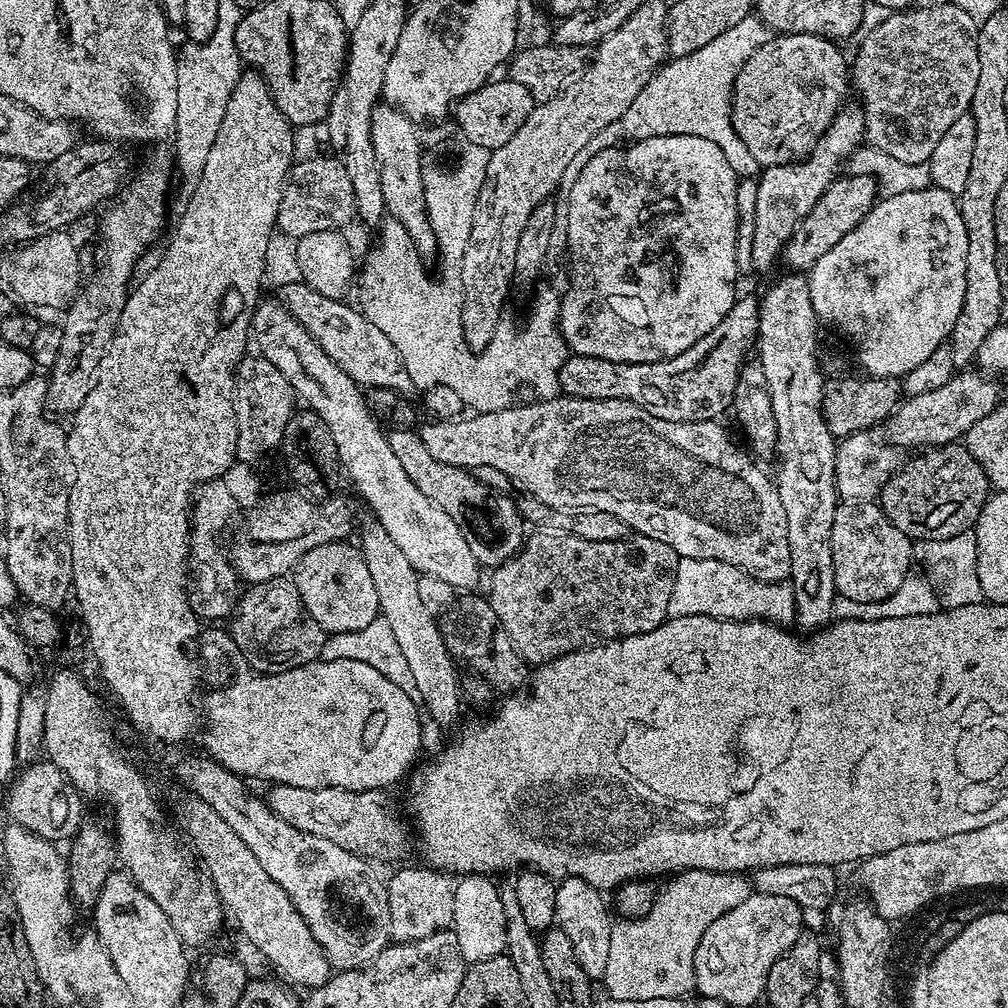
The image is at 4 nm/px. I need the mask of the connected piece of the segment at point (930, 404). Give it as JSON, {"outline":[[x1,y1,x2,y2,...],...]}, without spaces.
{"outline":[[961,371,959,374,954,375,952,380,944,386,936,390,930,390,929,393,908,396,886,421,886,429,888,428,888,436,886,435,887,443,900,450,905,450,904,448,920,450,925,446,954,444,968,433,970,426,974,426,974,422,982,422,982,418,986,418,986,414,990,414,990,410,994,410,996,405,1000,403,1002,393,1000,393,999,386,992,381,995,379,991,375,972,371]]}

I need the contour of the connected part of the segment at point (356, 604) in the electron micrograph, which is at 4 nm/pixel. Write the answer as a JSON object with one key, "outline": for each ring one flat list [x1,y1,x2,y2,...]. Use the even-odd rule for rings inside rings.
{"outline":[[337,542,310,549,294,569,294,583,306,610,314,618,314,622,321,624,328,634,362,630,362,626,370,626,370,622,380,616,377,591,374,590,373,579,370,578,363,554,359,547,351,548,348,544,350,543]]}

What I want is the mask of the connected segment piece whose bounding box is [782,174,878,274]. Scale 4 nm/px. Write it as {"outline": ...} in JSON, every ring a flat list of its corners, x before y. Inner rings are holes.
{"outline":[[841,175,826,190,826,194,822,194,822,198,814,202,810,214,796,223,794,234,790,234,782,253,783,263,788,263,793,273,807,273,814,262,818,262,818,258,822,258,822,254,826,254,826,250,834,246,834,242,842,242,842,238,846,238,846,234,850,234,850,230,854,230,854,226,858,226,858,222,862,222,866,214,870,214,877,199,878,189,874,178]]}

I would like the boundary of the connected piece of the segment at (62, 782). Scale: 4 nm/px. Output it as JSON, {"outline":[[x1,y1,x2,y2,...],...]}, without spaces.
{"outline":[[33,762,23,771,20,777,15,777,16,785,8,792,12,799,12,805,8,808,12,815,11,823,21,824,26,831,42,837,43,840,64,842,75,836,82,819,82,797,75,786,64,777,62,770,58,770,58,766,47,762]]}

